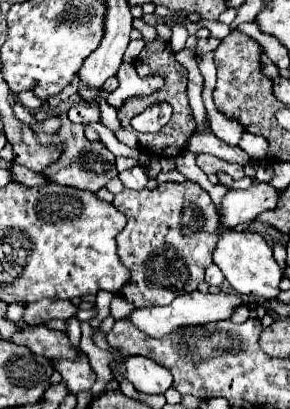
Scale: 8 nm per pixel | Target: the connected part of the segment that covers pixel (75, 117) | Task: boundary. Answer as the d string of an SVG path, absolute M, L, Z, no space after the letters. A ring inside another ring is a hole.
M90 102L90 108L86 106L72 106L68 110L68 118L74 124L90 124L90 122L98 122L100 118L100 108L98 102Z

